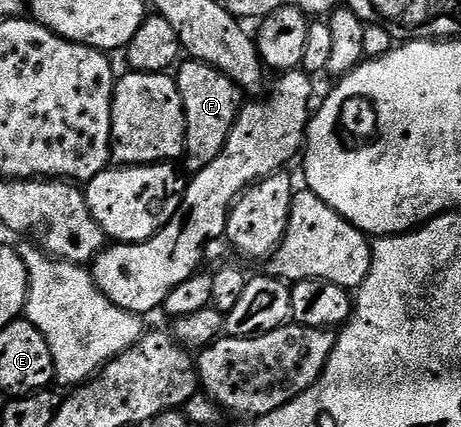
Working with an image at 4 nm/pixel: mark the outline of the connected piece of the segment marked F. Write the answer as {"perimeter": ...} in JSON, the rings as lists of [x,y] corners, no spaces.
{"perimeter":[[[182,62],[176,68],[175,78],[185,106],[185,155],[196,165],[215,161],[237,120],[237,112],[243,106],[242,92],[229,76],[206,63]]]}

